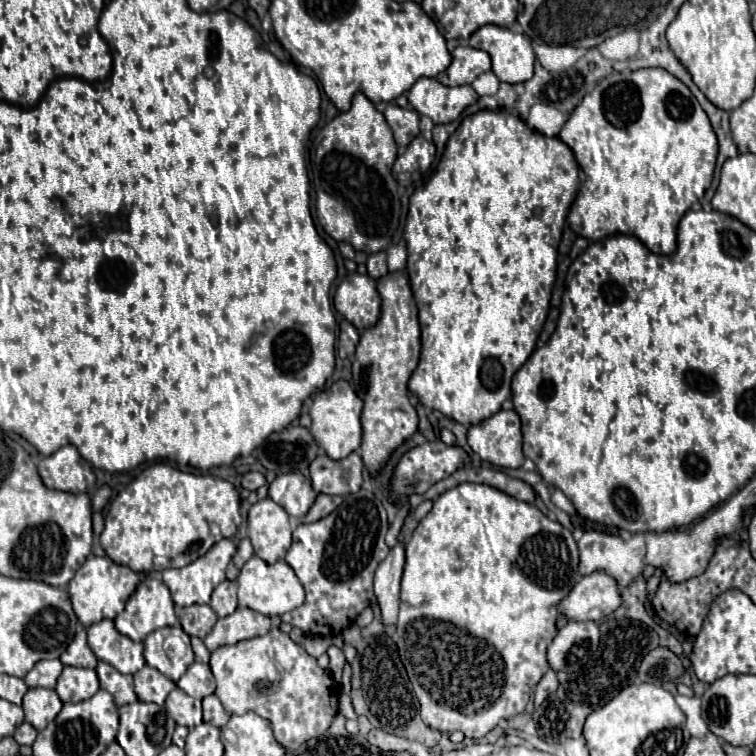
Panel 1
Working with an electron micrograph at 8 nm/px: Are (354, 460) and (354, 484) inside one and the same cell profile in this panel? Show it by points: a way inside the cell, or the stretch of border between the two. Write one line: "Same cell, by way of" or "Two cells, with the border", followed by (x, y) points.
Same cell, by way of (354, 472)

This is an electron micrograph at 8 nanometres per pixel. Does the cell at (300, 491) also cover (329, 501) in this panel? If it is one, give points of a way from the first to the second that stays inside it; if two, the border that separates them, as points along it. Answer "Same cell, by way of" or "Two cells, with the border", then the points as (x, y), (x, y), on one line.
Two cells, with the border (298, 521), (300, 519), (303, 519), (307, 515), (307, 512), (309, 512), (311, 506), (314, 504), (314, 501), (316, 500), (318, 493)

